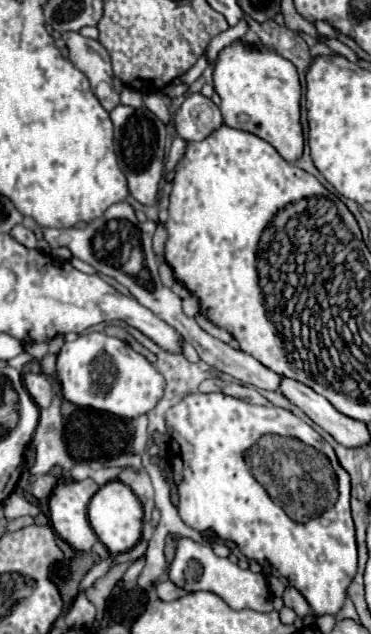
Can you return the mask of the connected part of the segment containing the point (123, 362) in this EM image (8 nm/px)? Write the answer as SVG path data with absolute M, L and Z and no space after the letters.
M89 332L75 342L65 342L57 356L57 378L65 400L119 418L139 418L149 412L165 392L163 374L155 370L145 356L137 354L127 342L103 332Z

